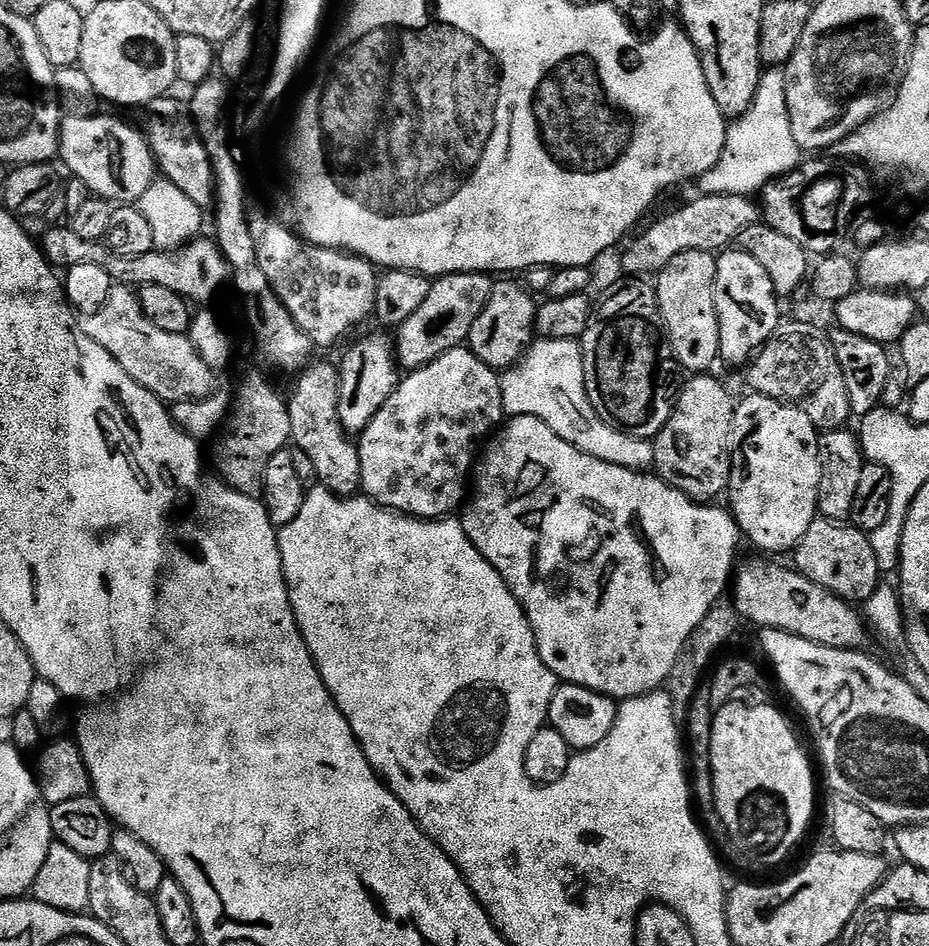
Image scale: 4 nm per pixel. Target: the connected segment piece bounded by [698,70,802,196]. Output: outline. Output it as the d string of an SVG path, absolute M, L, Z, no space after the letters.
M768 70L760 77L758 94L746 114L728 124L728 133L718 162L698 181L705 196L752 196L771 180L785 176L801 163L802 153L794 134L790 134L790 114L786 106L786 78L783 71Z

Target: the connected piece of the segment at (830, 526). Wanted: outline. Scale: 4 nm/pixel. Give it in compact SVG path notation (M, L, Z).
M818 518L810 522L810 530L802 534L802 542L798 542L794 550L794 567L830 594L847 600L853 606L862 606L882 583L882 573L871 540L869 533L858 530L850 522Z

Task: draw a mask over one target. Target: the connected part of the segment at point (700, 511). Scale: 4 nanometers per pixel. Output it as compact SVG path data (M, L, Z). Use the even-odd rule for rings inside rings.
M533 416L511 417L503 425L499 436L500 440L492 438L487 441L475 465L474 487L471 489L470 499L463 505L462 523L478 554L482 554L482 558L486 558L486 562L490 562L490 566L494 566L494 570L502 574L502 582L506 582L510 594L514 594L514 598L518 598L518 602L524 607L534 630L542 662L546 662L549 670L556 675L557 681L589 688L617 702L657 691L667 681L670 670L674 670L674 662L690 634L694 634L708 611L716 607L723 597L720 595L723 592L725 595L733 579L734 569L738 564L736 551L739 550L740 544L742 545L742 533L736 527L731 511L724 509L723 512L720 508L712 508L716 506L691 500L655 474L626 470L622 466L602 462L578 450L570 442L558 438L558 434L554 434L554 430L546 426L546 422Z

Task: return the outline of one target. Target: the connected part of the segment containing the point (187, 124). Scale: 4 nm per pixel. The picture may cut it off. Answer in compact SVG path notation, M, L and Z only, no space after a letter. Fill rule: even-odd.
M171 95L160 96L146 105L149 116L142 123L142 131L148 140L159 175L174 182L174 186L178 186L178 190L182 190L182 194L186 194L186 198L190 198L190 202L194 202L200 209L211 209L214 204L214 189L206 146L202 146L198 138L187 107L172 99Z

